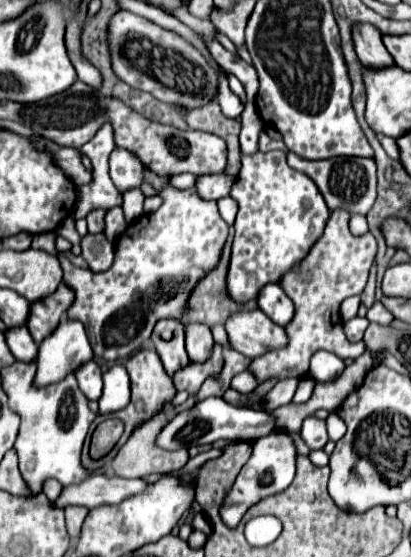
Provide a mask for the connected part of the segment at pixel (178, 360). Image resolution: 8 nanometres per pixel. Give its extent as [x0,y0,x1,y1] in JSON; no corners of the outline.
[151,319,189,375]

